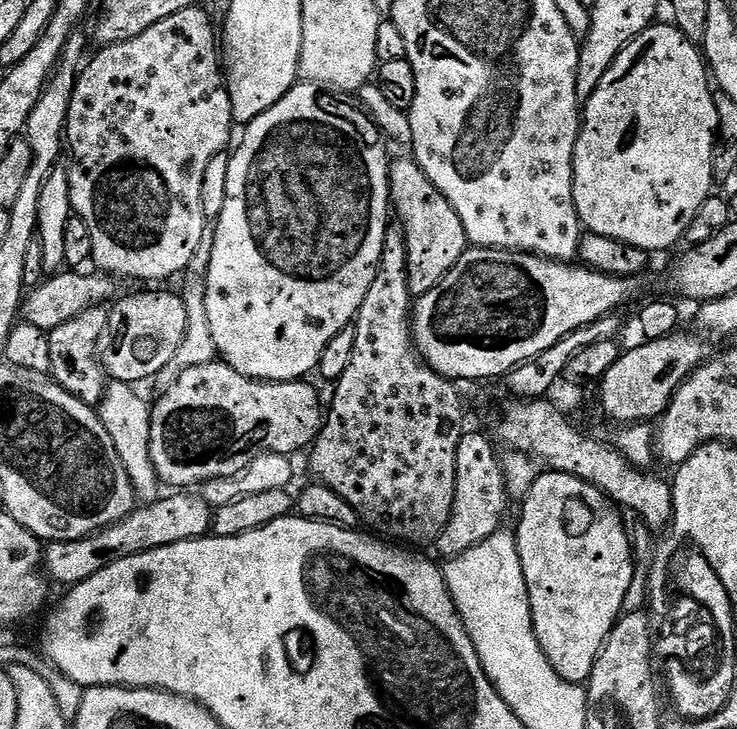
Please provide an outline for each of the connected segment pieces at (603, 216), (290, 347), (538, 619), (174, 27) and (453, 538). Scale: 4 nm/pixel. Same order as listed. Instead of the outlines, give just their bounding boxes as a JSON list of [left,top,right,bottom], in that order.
[[572,23,720,254],[204,82,390,380],[514,471,636,685],[65,7,234,280],[434,431,510,558]]

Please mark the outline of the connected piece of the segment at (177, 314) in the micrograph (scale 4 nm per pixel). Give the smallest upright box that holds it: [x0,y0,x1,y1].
[98,292,186,386]

